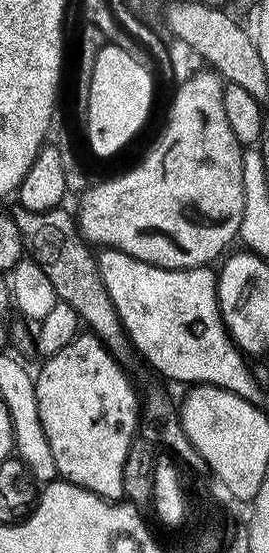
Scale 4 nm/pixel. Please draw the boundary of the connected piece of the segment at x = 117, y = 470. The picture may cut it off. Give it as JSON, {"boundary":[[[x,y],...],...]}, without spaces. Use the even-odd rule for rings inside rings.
{"boundary":[[[79,335],[74,341],[68,343],[67,346],[63,347],[57,353],[49,354],[44,361],[46,362],[43,363],[42,370],[37,371],[34,378],[38,415],[40,423],[42,423],[44,435],[48,439],[48,445],[50,445],[50,450],[52,450],[52,456],[54,456],[54,463],[56,463],[59,476],[65,481],[72,482],[73,485],[92,490],[109,501],[121,500],[123,498],[123,467],[139,426],[140,397],[138,399],[131,381],[126,378],[125,371],[118,366],[118,363],[120,363],[119,358],[102,344],[100,338],[93,335],[86,335],[86,337],[85,335]]]}

